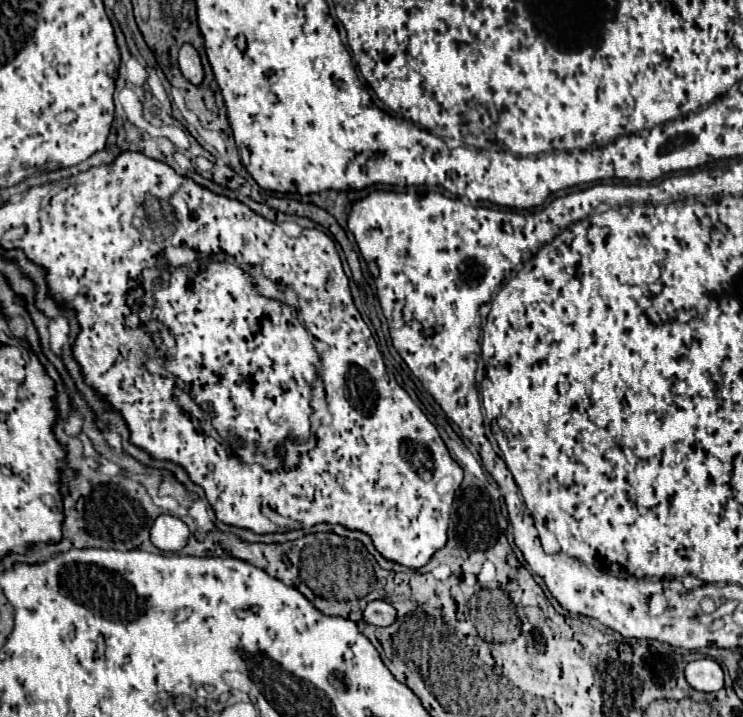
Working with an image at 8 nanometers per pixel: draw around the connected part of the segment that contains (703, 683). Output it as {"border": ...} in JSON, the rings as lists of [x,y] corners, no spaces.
{"border":[[[697,659],[685,667],[687,683],[703,693],[713,693],[723,687],[723,671],[713,659]]]}

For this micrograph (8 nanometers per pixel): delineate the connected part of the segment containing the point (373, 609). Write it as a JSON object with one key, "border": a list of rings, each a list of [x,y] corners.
{"border":[[[371,601],[365,608],[365,622],[375,626],[389,626],[396,619],[397,611],[387,601]]]}

